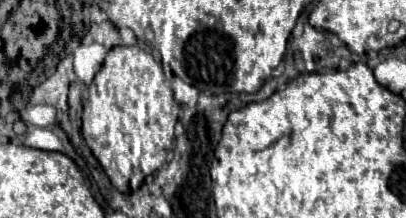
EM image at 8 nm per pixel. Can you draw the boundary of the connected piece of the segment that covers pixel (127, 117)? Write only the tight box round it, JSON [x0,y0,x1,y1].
[81,46,179,194]

